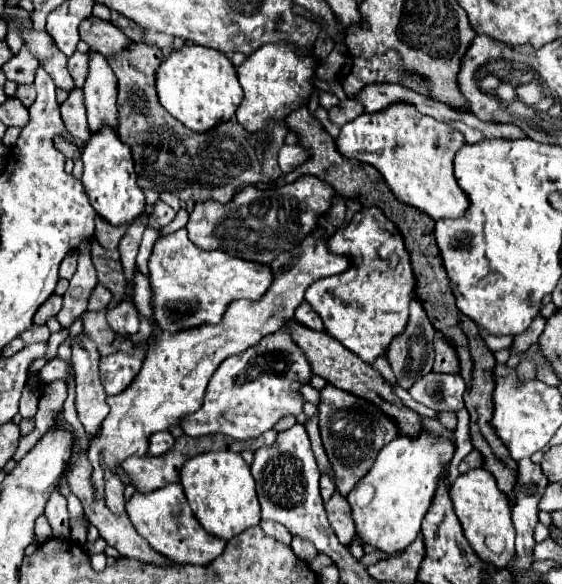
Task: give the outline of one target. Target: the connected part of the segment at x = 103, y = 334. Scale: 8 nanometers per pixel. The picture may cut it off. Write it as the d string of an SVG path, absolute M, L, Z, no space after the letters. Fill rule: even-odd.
M97 311L97 313L85 313L83 315L83 331L87 333L89 339L93 339L93 343L97 347L101 345L111 345L115 341L115 331L107 325L105 321L105 311Z

